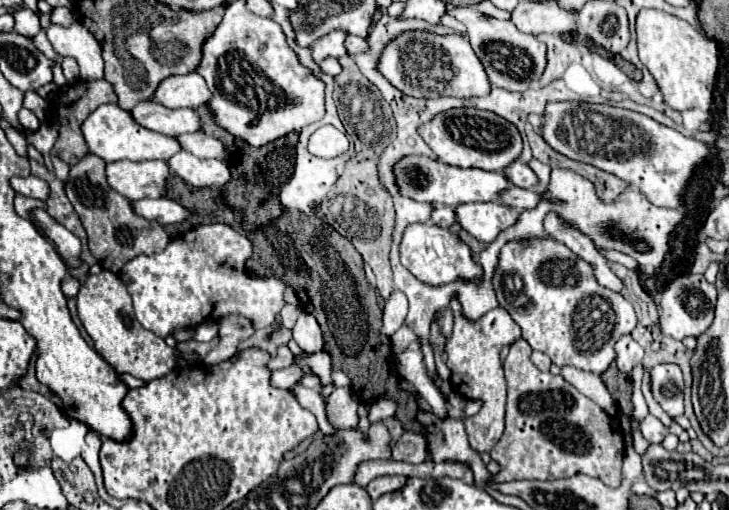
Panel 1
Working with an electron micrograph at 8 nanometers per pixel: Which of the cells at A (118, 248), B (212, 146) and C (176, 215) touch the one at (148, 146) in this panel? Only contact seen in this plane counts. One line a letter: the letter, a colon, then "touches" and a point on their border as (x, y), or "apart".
A: touches (100, 157)
B: touches (179, 142)
C: apart

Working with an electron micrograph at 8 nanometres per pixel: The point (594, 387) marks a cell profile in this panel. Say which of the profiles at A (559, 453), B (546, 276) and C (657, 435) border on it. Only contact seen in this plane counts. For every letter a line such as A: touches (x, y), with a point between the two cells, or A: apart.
A: touches (587, 396)
B: touches (581, 369)
C: apart

